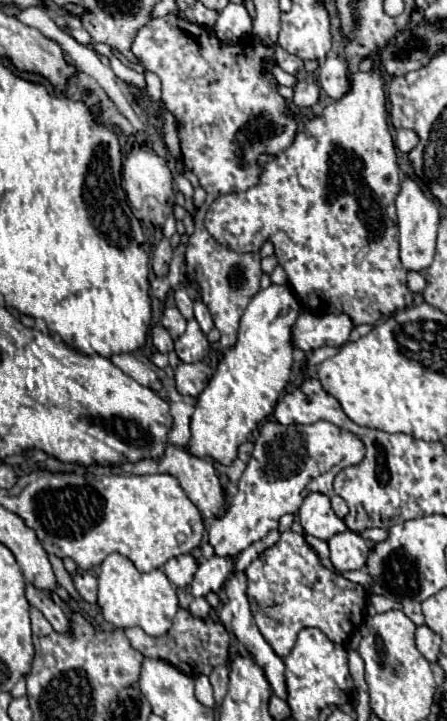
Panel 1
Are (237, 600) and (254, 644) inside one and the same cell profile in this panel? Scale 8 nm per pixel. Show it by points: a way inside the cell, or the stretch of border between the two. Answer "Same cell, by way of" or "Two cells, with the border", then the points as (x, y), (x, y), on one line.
Same cell, by way of (244, 607), (245, 633)

